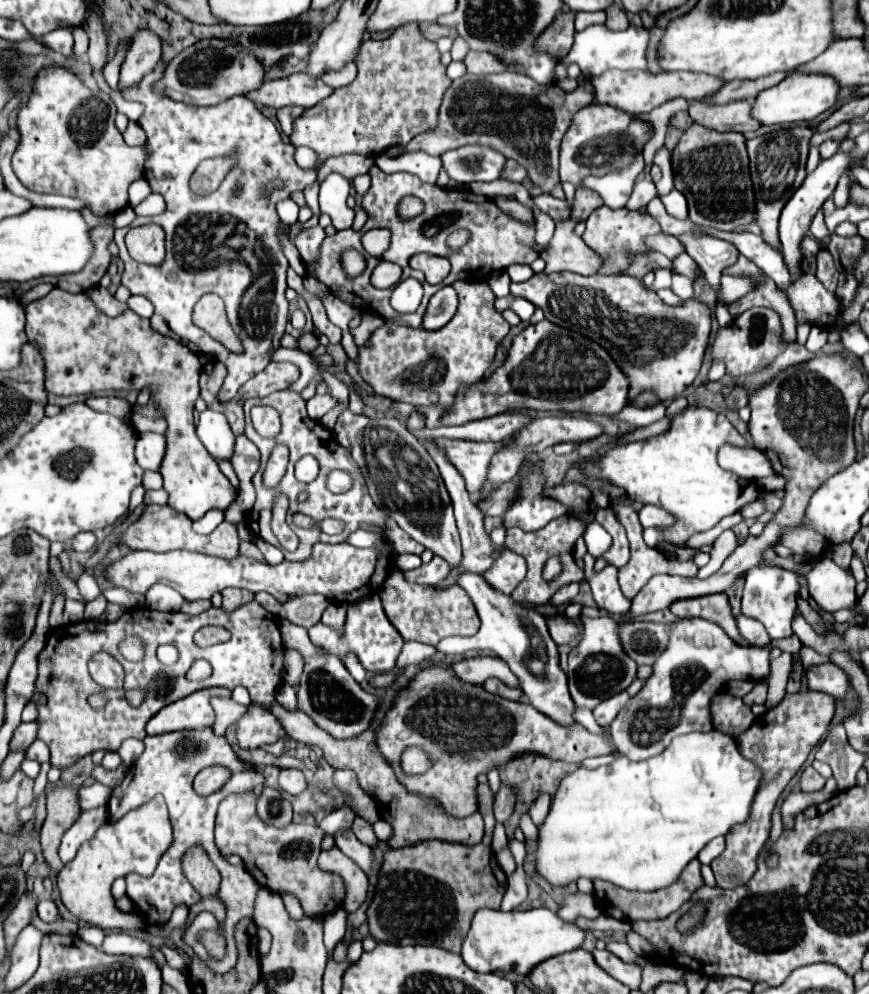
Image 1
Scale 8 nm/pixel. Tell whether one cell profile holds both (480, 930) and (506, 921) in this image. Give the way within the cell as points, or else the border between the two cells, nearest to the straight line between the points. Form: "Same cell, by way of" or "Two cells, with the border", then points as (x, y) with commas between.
Same cell, by way of (493, 926)

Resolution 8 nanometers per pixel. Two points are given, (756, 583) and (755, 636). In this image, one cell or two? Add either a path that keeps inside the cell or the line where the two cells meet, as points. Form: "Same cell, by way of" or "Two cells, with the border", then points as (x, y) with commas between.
Two cells, with the border (742, 614), (745, 614), (750, 618), (755, 618), (756, 620), (759, 620), (764, 625), (764, 628), (766, 629), (766, 632), (770, 635), (771, 639)

